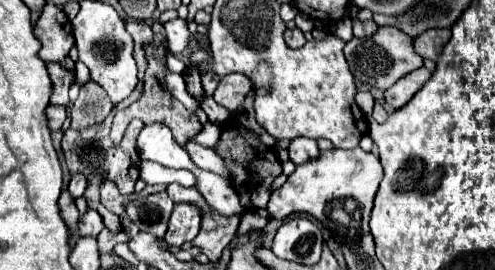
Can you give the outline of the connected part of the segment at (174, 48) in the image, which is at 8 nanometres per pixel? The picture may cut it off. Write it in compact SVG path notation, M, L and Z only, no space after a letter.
M176 18L172 22L164 24L166 36L168 36L168 48L172 54L182 54L188 44L190 44L190 30L188 30L188 22L182 18Z

